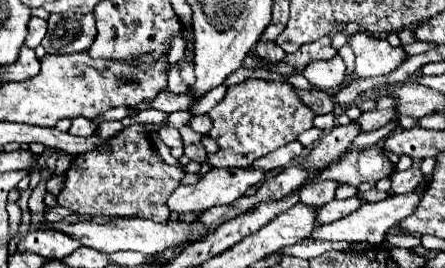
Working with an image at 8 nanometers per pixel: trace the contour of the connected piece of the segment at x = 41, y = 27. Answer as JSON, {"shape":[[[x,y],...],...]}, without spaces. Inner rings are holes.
{"shape":[[[32,17],[30,19],[30,23],[28,23],[28,33],[26,33],[26,45],[28,47],[38,47],[40,45],[40,41],[44,39],[44,35],[46,35],[46,21],[44,19],[40,19],[40,17]]]}

